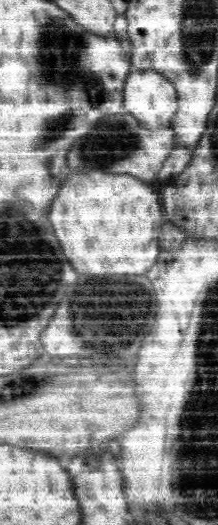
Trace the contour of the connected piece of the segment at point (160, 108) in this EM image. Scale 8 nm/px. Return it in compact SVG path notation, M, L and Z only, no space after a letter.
M134 70L129 72L125 81L124 107L143 128L152 132L169 130L178 113L178 96L175 87L163 74L155 70Z

